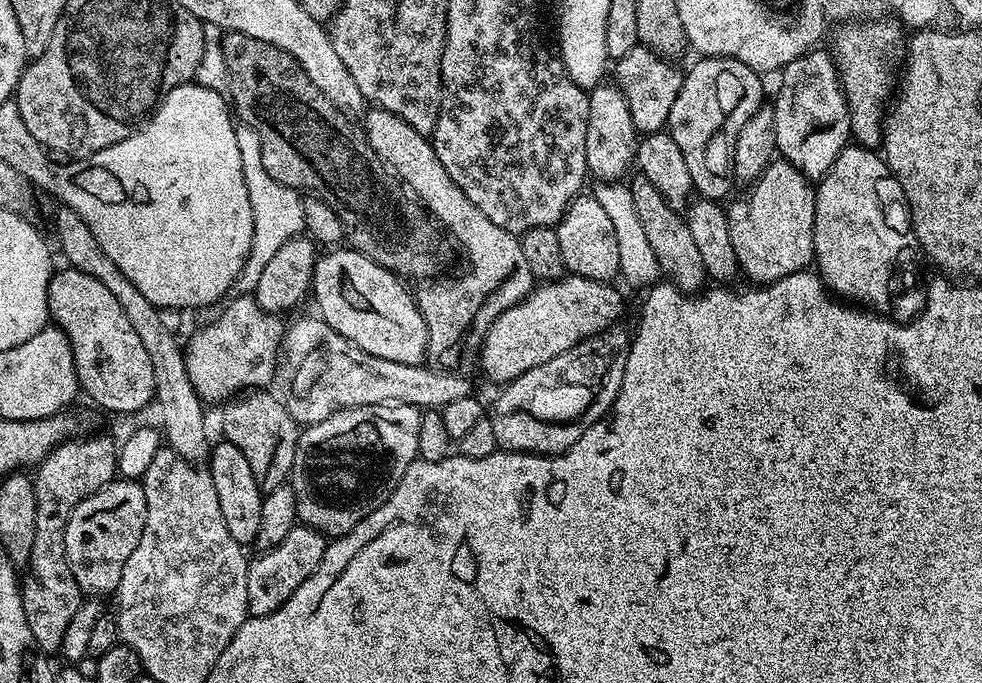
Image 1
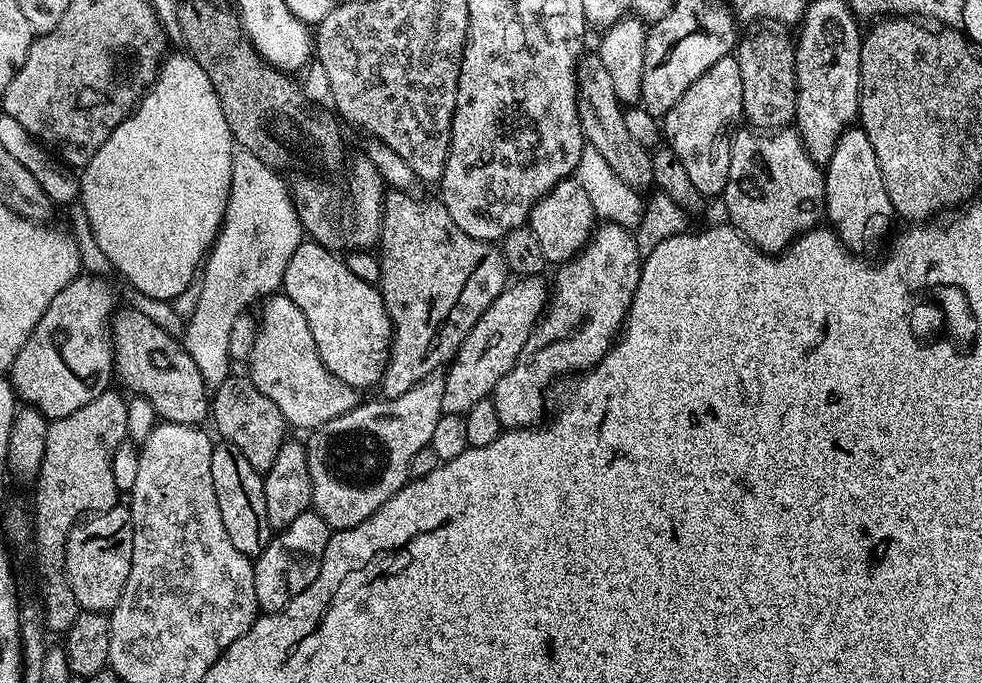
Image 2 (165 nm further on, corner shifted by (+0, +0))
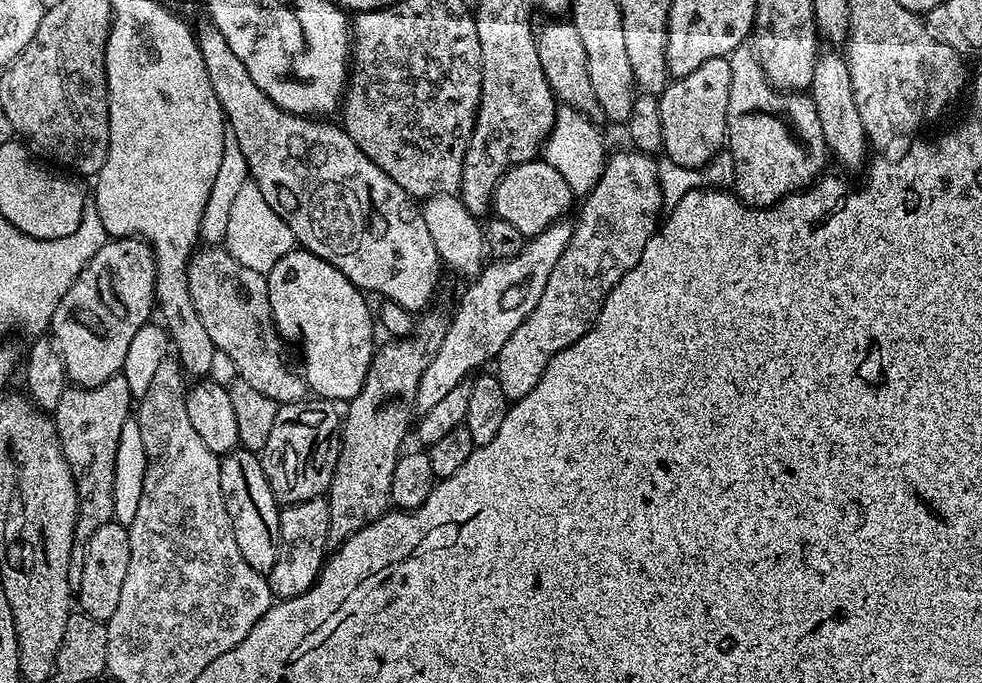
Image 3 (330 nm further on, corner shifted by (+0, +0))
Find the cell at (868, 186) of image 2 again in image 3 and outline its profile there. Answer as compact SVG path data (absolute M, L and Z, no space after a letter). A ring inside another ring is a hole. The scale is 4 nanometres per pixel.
M820 54L816 57L816 64L818 70L812 79L810 95L814 106L820 111L822 134L825 142L828 143L828 151L834 154L834 160L837 160L842 167L862 167L861 169L863 169L869 159L868 148L870 149L870 141L862 122L858 118L858 105L856 105L852 97L850 74L846 70L845 57L843 55L824 56Z

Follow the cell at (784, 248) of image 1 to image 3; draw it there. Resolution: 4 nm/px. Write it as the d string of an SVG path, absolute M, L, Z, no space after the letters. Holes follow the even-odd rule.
M741 46L735 48L727 59L730 62L730 102L726 106L726 126L728 127L726 148L733 156L734 170L736 171L734 192L735 195L740 197L741 202L747 204L750 208L770 208L773 204L777 204L780 200L784 200L792 195L792 193L807 189L825 171L824 163L830 160L830 153L828 151L828 143L825 142L822 134L820 111L814 106L811 95L799 92L782 92L780 89L775 88L766 78L762 66L756 60L755 51L751 47Z

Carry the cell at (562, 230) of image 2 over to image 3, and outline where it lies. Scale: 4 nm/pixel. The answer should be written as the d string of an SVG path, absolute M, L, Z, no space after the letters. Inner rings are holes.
M537 158L514 165L501 178L492 195L491 207L494 212L496 208L495 215L499 219L522 230L525 238L531 238L542 234L554 221L567 217L572 200L574 201L574 194L570 190L570 182L566 182L566 178L562 178L562 174L558 174L558 170L554 170L554 166L550 166L547 160Z

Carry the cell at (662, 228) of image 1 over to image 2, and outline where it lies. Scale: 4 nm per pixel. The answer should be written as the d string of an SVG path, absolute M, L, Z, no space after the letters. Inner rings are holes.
M581 55L576 65L576 109L587 147L598 150L598 154L606 158L610 170L614 170L626 186L637 190L651 189L652 160L649 151L636 141L630 130L626 130L624 111L614 94L614 82L610 82L610 74L606 74L606 66L602 66L599 55L588 55Z

